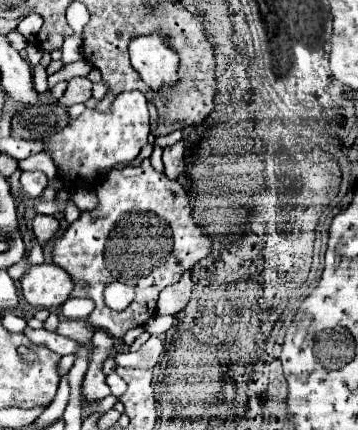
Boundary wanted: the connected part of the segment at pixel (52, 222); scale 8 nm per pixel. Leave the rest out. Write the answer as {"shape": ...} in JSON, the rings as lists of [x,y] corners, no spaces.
{"shape":[[[36,215],[32,225],[34,225],[34,235],[36,235],[40,245],[44,245],[48,239],[52,239],[54,233],[58,231],[58,227],[60,227],[58,219],[50,217],[50,215]]]}

